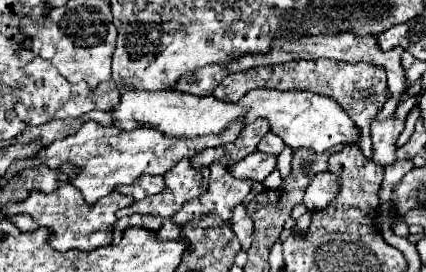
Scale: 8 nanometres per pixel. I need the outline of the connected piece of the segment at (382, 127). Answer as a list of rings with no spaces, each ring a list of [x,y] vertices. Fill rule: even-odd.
[[[391,115],[383,121],[371,123],[371,137],[373,137],[373,163],[379,163],[381,167],[395,161],[395,141],[401,135],[405,125],[405,119],[399,119],[397,115]]]

